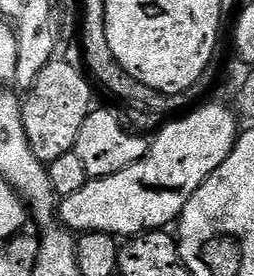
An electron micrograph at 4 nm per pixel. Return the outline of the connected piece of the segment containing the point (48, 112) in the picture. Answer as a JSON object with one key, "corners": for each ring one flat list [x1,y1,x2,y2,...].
{"corners":[[52,61,39,71,30,84,31,92,28,93,27,99,25,95,21,103,25,137,29,137,33,153,45,165,57,161,57,157,65,153,74,151,77,133,81,133,85,117,93,110,92,84,88,76,80,68,79,72,71,63,59,62]]}

